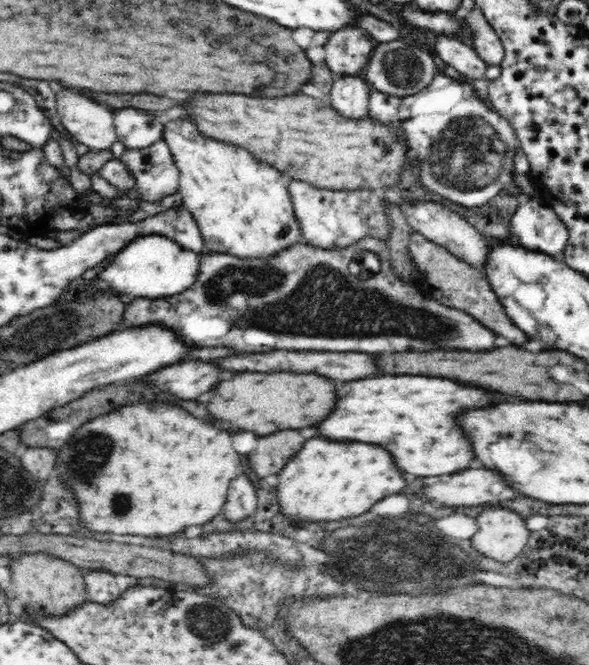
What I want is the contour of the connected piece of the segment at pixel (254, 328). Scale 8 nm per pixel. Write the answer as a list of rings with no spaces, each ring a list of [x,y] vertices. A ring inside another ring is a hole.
[[[366,237],[362,241],[355,242],[353,245],[338,250],[318,249],[315,246],[307,243],[297,243],[290,249],[279,253],[272,260],[246,260],[235,258],[224,253],[205,253],[201,256],[201,272],[198,273],[196,284],[192,285],[180,294],[166,297],[163,299],[147,299],[142,297],[130,298],[126,301],[126,306],[123,312],[123,321],[126,326],[148,326],[148,324],[161,324],[163,328],[170,329],[186,346],[226,346],[226,348],[234,348],[234,350],[244,350],[244,352],[268,352],[268,350],[322,350],[322,352],[330,352],[330,350],[338,350],[338,352],[346,352],[346,350],[356,350],[356,352],[390,352],[390,350],[490,350],[494,346],[494,334],[490,329],[487,329],[481,322],[478,322],[471,314],[467,312],[440,304],[436,299],[421,295],[418,288],[412,283],[406,283],[398,276],[391,266],[392,253],[389,252],[386,241],[380,241],[378,238]],[[356,251],[368,251],[375,254],[380,259],[380,270],[369,276],[368,278],[356,279],[356,276],[350,273],[349,264],[352,262]],[[234,324],[238,324],[242,330],[230,330]]]

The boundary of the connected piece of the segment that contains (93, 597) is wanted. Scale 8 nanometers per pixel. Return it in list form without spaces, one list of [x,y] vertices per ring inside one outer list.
[[[88,570],[83,574],[88,601],[110,604],[121,598],[120,588],[116,585],[115,574],[106,570]]]

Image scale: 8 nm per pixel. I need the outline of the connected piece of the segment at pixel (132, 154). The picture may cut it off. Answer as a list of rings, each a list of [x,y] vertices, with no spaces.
[[[164,138],[148,148],[128,148],[120,160],[135,178],[135,190],[142,200],[162,201],[178,191],[180,171]]]

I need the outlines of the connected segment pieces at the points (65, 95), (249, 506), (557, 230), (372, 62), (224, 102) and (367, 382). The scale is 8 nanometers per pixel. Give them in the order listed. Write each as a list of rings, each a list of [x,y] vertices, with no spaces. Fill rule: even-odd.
[[[60,92],[56,96],[55,102],[61,125],[65,132],[72,138],[73,142],[80,142],[87,146],[89,150],[108,150],[118,140],[113,123],[113,114],[110,108],[104,104],[96,104],[90,98],[78,94],[78,92]]]
[[[244,474],[234,478],[228,488],[228,500],[224,506],[224,516],[232,523],[244,521],[257,509],[257,492],[252,482]]]
[[[537,197],[522,200],[509,222],[511,240],[528,250],[550,254],[563,253],[569,238],[568,228],[560,220],[552,205],[545,205]]]
[[[408,39],[378,43],[363,70],[364,80],[372,90],[397,97],[413,95],[425,89],[433,81],[437,72],[434,58],[426,48]]]
[[[204,92],[192,94],[192,98],[182,106],[182,112],[186,112],[184,116],[188,120],[194,120],[202,136],[246,149],[254,158],[276,170],[321,189],[385,189],[398,182],[400,170],[406,164],[406,150],[402,150],[402,142],[394,142],[390,130],[382,130],[382,126],[374,126],[370,120],[340,118],[334,114],[332,106],[322,106],[318,100],[302,94],[284,98],[250,98],[244,94]]]
[[[382,376],[344,382],[336,388],[338,402],[328,418],[314,430],[334,442],[368,442],[390,450],[396,466],[414,476],[442,476],[466,468],[480,468],[470,462],[470,446],[454,430],[454,410],[490,402],[484,390],[430,376]]]

